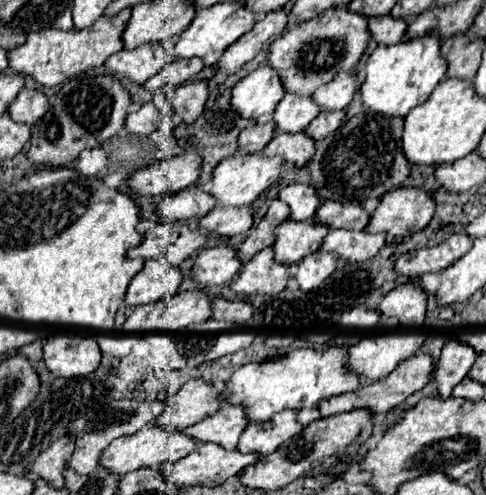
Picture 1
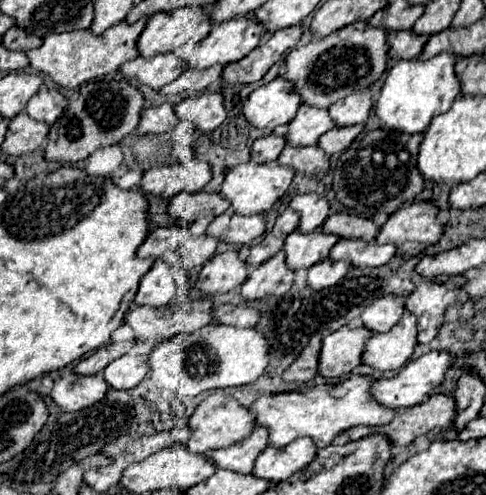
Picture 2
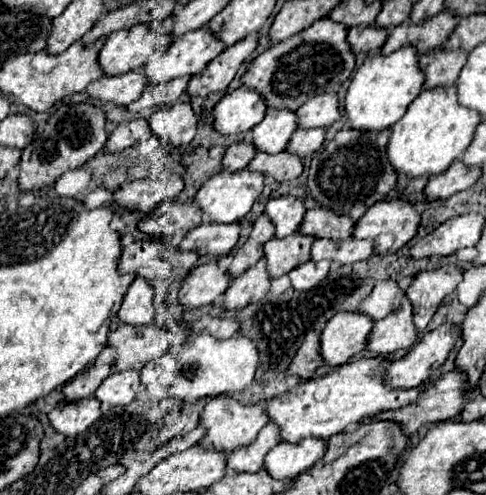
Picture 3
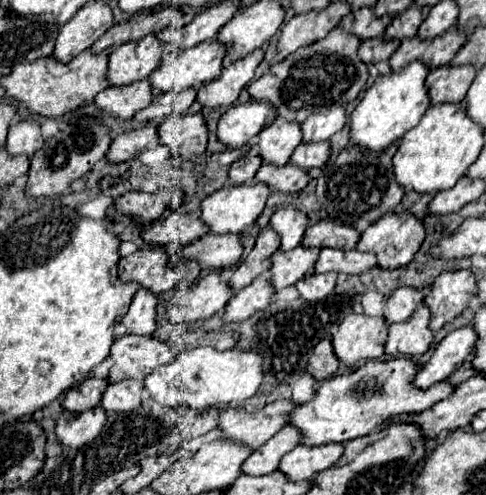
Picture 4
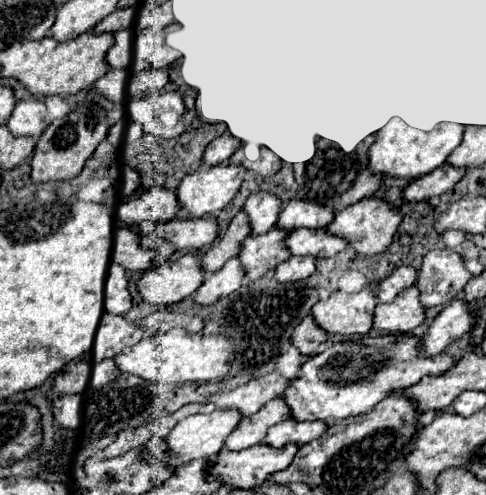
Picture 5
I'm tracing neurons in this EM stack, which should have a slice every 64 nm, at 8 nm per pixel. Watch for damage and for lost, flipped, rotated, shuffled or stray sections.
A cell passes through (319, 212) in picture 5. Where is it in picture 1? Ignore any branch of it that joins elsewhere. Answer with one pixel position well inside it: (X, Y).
(353, 217)

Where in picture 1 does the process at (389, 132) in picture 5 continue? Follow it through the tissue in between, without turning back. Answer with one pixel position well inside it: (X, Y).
(447, 128)

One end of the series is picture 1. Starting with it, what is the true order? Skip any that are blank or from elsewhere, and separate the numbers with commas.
1, 2, 3, 4, 5

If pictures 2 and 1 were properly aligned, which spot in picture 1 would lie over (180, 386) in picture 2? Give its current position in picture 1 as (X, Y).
(171, 358)

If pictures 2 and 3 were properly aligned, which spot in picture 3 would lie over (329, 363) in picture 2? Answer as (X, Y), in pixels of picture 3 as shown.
(323, 359)

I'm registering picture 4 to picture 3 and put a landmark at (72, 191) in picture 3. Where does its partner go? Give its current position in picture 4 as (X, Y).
(84, 193)

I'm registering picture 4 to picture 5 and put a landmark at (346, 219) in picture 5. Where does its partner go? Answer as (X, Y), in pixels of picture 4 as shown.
(366, 240)

